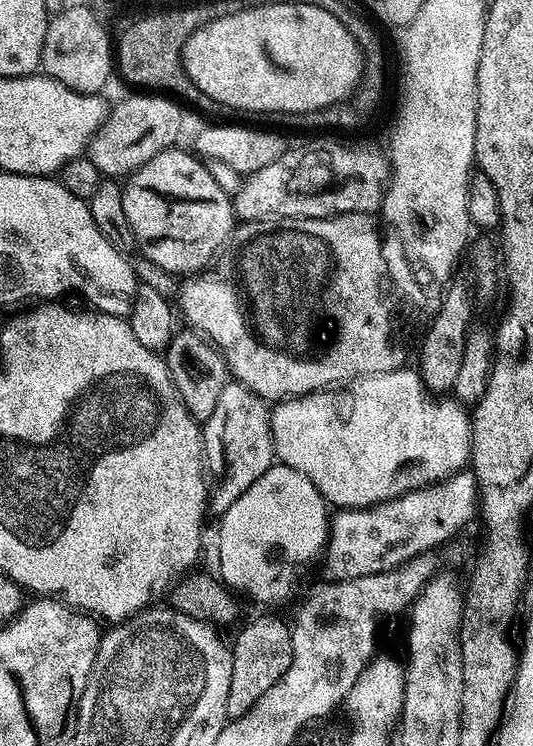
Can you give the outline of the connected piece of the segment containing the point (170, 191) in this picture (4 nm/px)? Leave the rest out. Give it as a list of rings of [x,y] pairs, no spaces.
[[[180,146],[162,150],[122,184],[122,206],[134,230],[139,255],[154,262],[154,266],[162,266],[162,270],[173,272],[178,278],[188,278],[205,271],[217,259],[216,251],[229,243],[234,231],[232,197],[219,188],[218,182],[214,182],[207,163],[199,155],[189,152],[183,152]]]

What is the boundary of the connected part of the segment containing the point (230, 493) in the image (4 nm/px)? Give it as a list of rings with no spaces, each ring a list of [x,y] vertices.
[[[230,382],[218,397],[214,414],[203,425],[205,445],[220,452],[220,477],[210,492],[210,508],[213,513],[225,512],[249,486],[274,463],[272,451],[272,413],[262,397],[242,383]]]

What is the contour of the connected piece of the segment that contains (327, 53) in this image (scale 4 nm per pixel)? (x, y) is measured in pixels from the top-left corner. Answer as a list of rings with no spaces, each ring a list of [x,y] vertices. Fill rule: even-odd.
[[[269,2],[264,6],[258,6],[256,9],[244,10],[241,13],[230,14],[229,17],[222,17],[217,20],[209,20],[197,32],[190,34],[190,38],[184,43],[184,69],[190,78],[190,82],[194,82],[194,86],[198,86],[198,90],[202,90],[202,94],[214,98],[214,102],[222,102],[233,110],[240,111],[241,108],[244,112],[292,112],[291,114],[303,114],[339,106],[359,89],[364,75],[365,63],[360,43],[352,37],[350,30],[346,30],[346,26],[342,26],[342,22],[338,22],[338,18],[334,18],[334,14],[322,10],[314,2],[308,2],[308,4],[275,4],[275,2]]]

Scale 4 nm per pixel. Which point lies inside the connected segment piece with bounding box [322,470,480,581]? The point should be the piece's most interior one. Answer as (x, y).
(362, 542)

